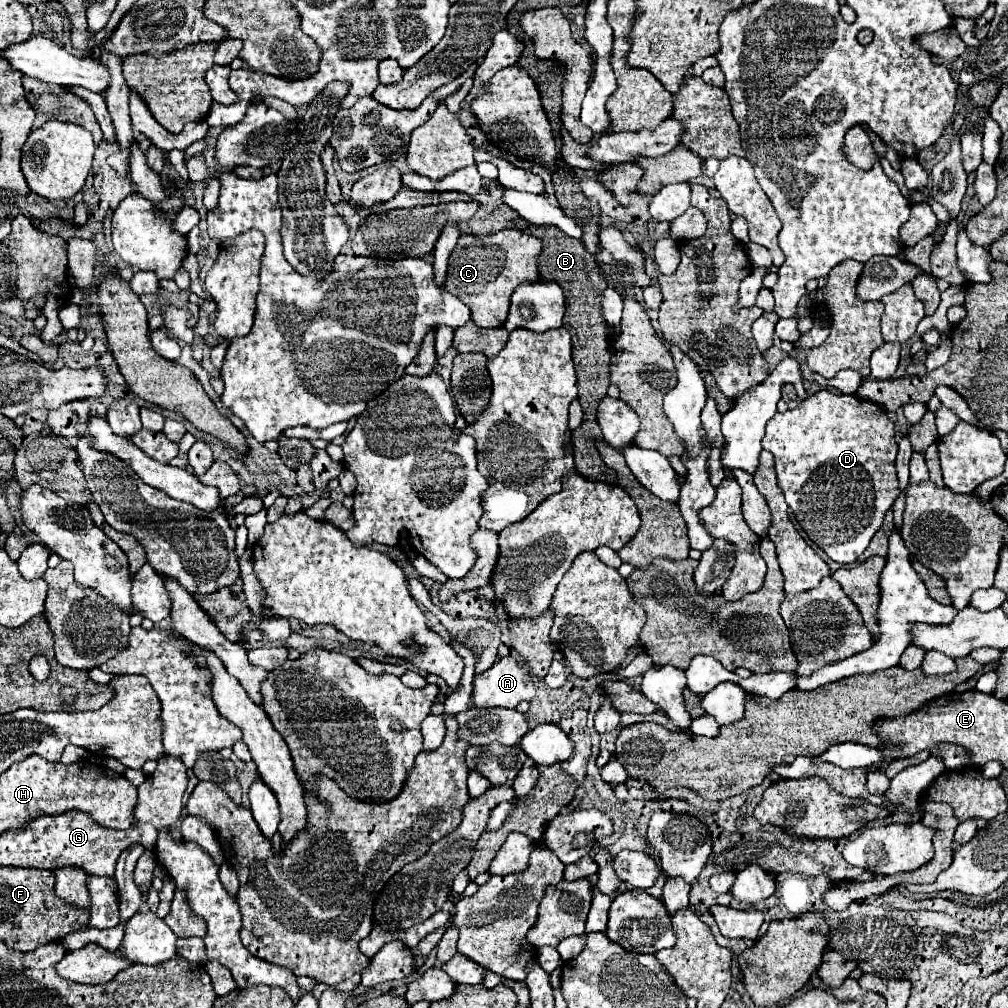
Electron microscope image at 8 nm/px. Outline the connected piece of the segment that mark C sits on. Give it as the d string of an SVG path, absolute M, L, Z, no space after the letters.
M516 228L500 230L488 236L462 234L450 254L444 288L450 294L458 296L458 300L462 300L470 308L472 322L476 326L498 328L506 320L510 294L514 292L514 288L526 280L538 278L540 248L542 244L538 238Z

